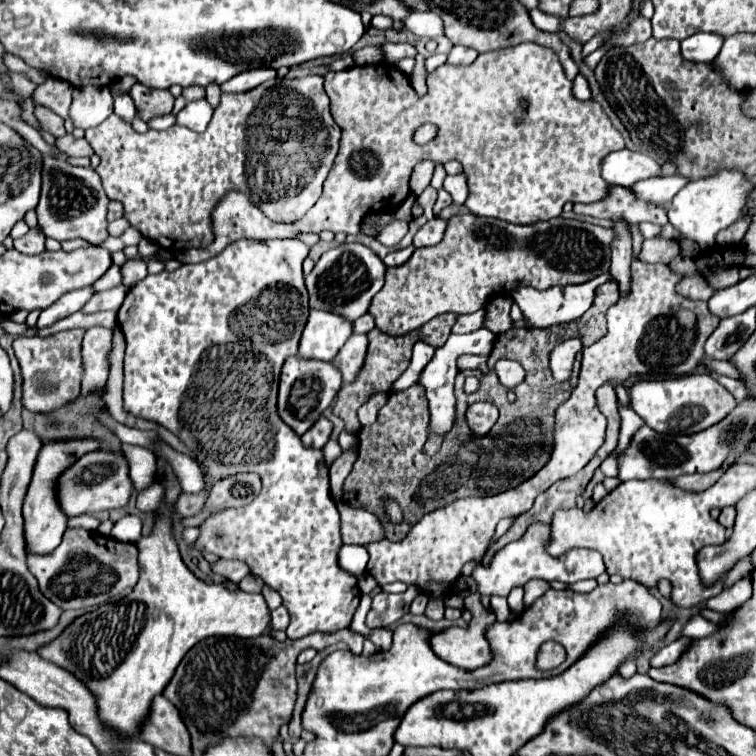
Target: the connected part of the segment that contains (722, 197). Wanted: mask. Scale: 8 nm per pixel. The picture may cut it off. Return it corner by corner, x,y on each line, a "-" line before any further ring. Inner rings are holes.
721,170
711,178
693,180
675,194
667,210
669,222
683,238
695,242
699,248
711,248
715,244
717,232
731,226
741,216
741,210
751,190
753,184
749,184
745,176
737,170

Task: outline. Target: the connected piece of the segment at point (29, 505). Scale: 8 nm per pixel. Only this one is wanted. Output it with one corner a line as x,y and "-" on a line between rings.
71,440
71,442
49,442
43,444
37,464
35,464
35,472
33,472
33,480
29,484
29,492
25,496
25,504
23,504
23,520
25,520
25,546
29,554
49,554
53,552
63,538
63,532
67,528
67,516
61,512
57,500
55,500
55,482
59,478
59,474
71,466
81,454
97,450
99,442
95,440

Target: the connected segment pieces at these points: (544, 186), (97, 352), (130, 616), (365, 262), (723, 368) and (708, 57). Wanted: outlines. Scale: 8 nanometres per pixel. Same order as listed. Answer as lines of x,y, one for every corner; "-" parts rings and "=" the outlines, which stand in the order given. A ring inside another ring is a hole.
517,44
517,46
511,46
511,48
503,48
503,50
495,50
495,52
485,52
485,54
479,54
479,58
471,64
471,66
451,66
451,64
443,64
439,66
429,78
427,78
427,86
429,86
429,92
423,96
423,98
417,98
415,90
411,88
407,76
395,68
393,64
369,64
369,66
353,66
353,68
347,68
347,70
341,70
341,72
327,72
325,74
325,92
327,96
331,98
331,114
337,122
337,126
341,128
341,142
339,142
339,154
335,158
335,164
323,184
323,194
321,198
317,200
317,204
299,220
299,222
293,222
293,224
279,224
279,222
271,222
257,206
251,204
249,196
245,196
243,192
229,192
219,204
217,208
213,210
213,230
215,230
215,242
207,248
191,248
191,250
185,250
177,256
179,262
183,264
189,264
189,262
203,262
203,260
209,260
213,258
215,254
219,254
227,244
235,242
235,240
241,240
241,238
251,238
251,240
269,240
269,238
295,238
297,232
315,232
319,234
321,230
331,230
331,232
345,232
345,234
357,234
359,232
359,226
363,222
363,216
369,214
369,212
393,212
409,194
409,176
411,176
411,170
413,166
419,162
419,160
433,160
433,162
447,162
447,160
459,160
463,164
463,170
467,174
468,184
468,199
464,205
477,216
495,216
495,218
503,218
507,222
513,222
513,224
533,224
533,222
539,222
539,220
549,220
549,218
555,218
561,214
561,208
563,204
569,200
569,202
595,202
599,198
605,196
607,192
607,182
601,178
599,174
599,162
603,156
607,156
609,152
613,150
621,150
625,148
625,142
623,142
623,136
613,128
613,124
609,122
607,114
601,110
601,106
593,100
587,100
587,102
581,102
577,100
573,94
571,94
571,82
565,78
563,74
563,68
559,64
559,58
553,50
549,48
543,48
539,44
-
525,98
529,102
529,108
527,110
521,110
519,106
519,100
-
425,122
433,122
437,128
439,128
439,134
435,140
431,140
429,144
425,146
419,146
413,142
413,134
415,130
425,124
=
95,326
85,332
81,348
83,380
81,396
91,396
97,388
105,386
109,378
109,354
113,348
113,330
=
157,462
159,470
157,474
165,480
167,494
165,504
157,510
157,524
151,536
143,536
137,540
139,548
139,582
129,594
131,602
139,604
127,604
127,600
117,600
103,604
95,608
93,612
87,612
79,618
75,618
55,640
49,644
37,648
37,654
43,660
49,660
63,670
69,670
75,674
75,678
83,680
85,686
95,694
97,700
97,718
107,724
109,730
113,730
121,738
137,738
147,722
147,714
151,714
151,702
155,696
163,694
167,682
175,674
175,668
179,666
181,658
187,654
189,648
193,648
199,640
209,636
236,636
239,638
255,638
265,632
269,624
269,608
263,598
263,594
247,594
243,590
231,592
223,584
207,584
199,580
181,560
177,542
171,536
171,522
169,516
173,512
175,498
181,494
181,486
177,478
173,476
167,462
=
339,244
337,248
325,252
315,262
315,268
311,270
311,274
305,276
305,284
307,284
307,290
309,290
309,306
315,308
315,310
339,314
341,318
347,318
349,322
353,322
367,312
371,298
383,288
383,278
385,278
385,264
373,250
369,250
363,244
=
702,359
701,364
706,366
710,371
714,373
720,373
720,375
726,375
734,379
741,379
741,373
735,368
733,364
733,359
728,361
717,361
717,360
707,360
=
695,34
681,42
681,56
689,62
711,62
719,54
723,38
717,34

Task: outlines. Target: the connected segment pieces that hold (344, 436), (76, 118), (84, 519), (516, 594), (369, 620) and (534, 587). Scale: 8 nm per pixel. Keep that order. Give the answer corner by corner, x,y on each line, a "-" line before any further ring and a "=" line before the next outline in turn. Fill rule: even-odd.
343,430
343,432
339,434
339,446
343,448
343,452
355,450
355,446
357,446
357,436
355,436
355,434
349,434
347,430
=
81,86
73,92
69,118
75,128
99,126
113,112
113,98
109,86
=
79,515
68,520
69,528
81,527
91,532
96,531
100,524
100,520
88,515
=
523,588
511,590
511,594
507,596
507,600
509,600
509,608
511,608
513,616
519,616
523,612
=
409,586
403,594
387,594
387,592
375,594
371,610
366,617
366,625
372,629
379,626
388,628
391,624
399,622
409,612
409,604
413,602
415,596
417,596
415,586
=
531,580
525,584
525,606
533,604
545,590
549,588
549,584
545,580

